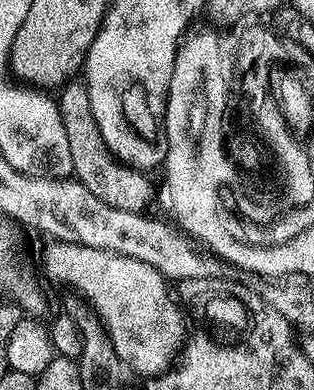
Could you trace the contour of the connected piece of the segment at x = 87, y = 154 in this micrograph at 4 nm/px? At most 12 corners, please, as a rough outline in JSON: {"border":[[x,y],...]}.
{"border":[[88,85],[57,92],[73,178],[112,209],[145,212],[149,174],[110,152]]}

